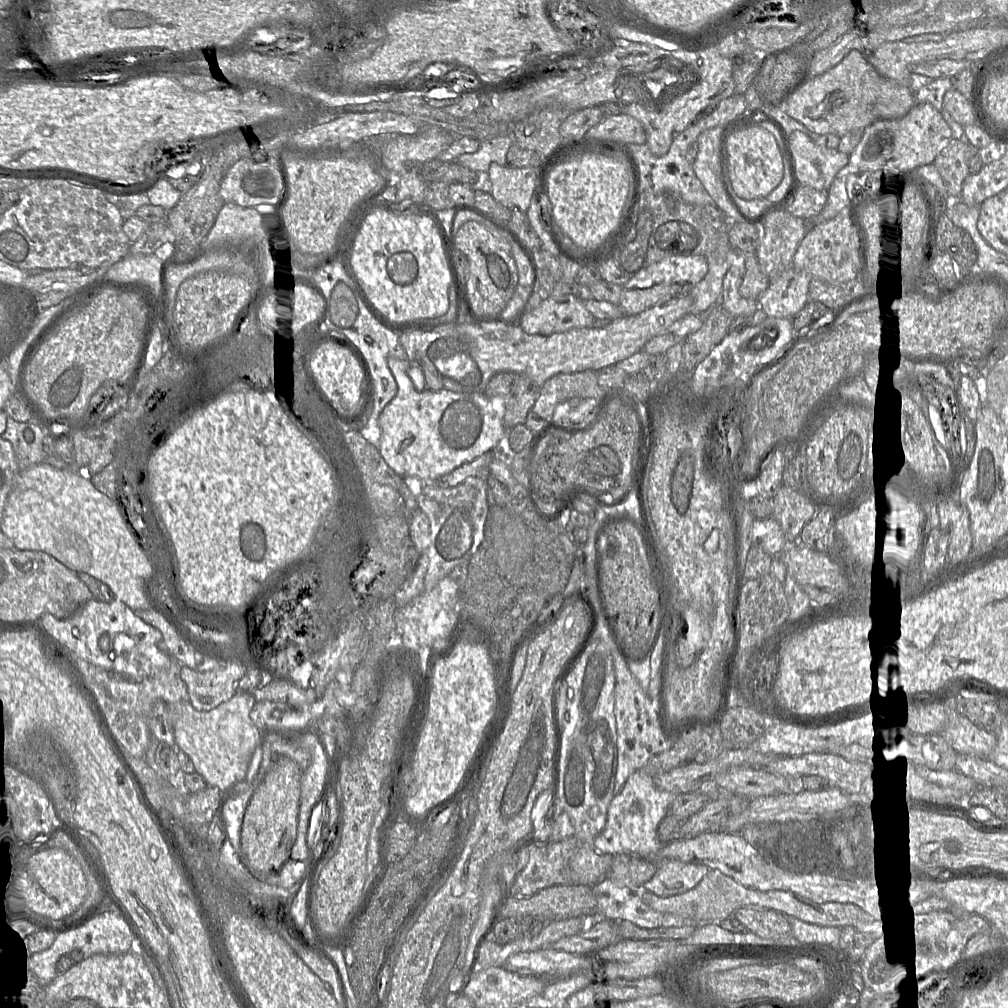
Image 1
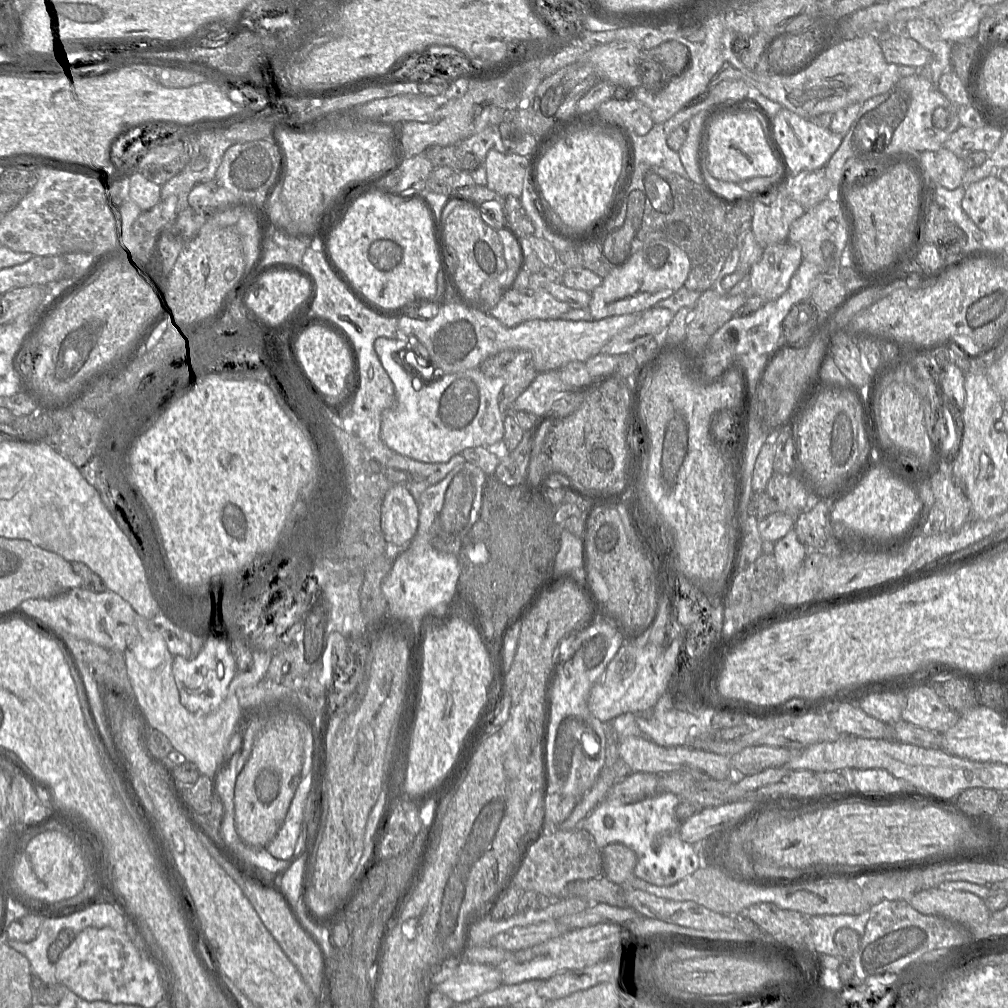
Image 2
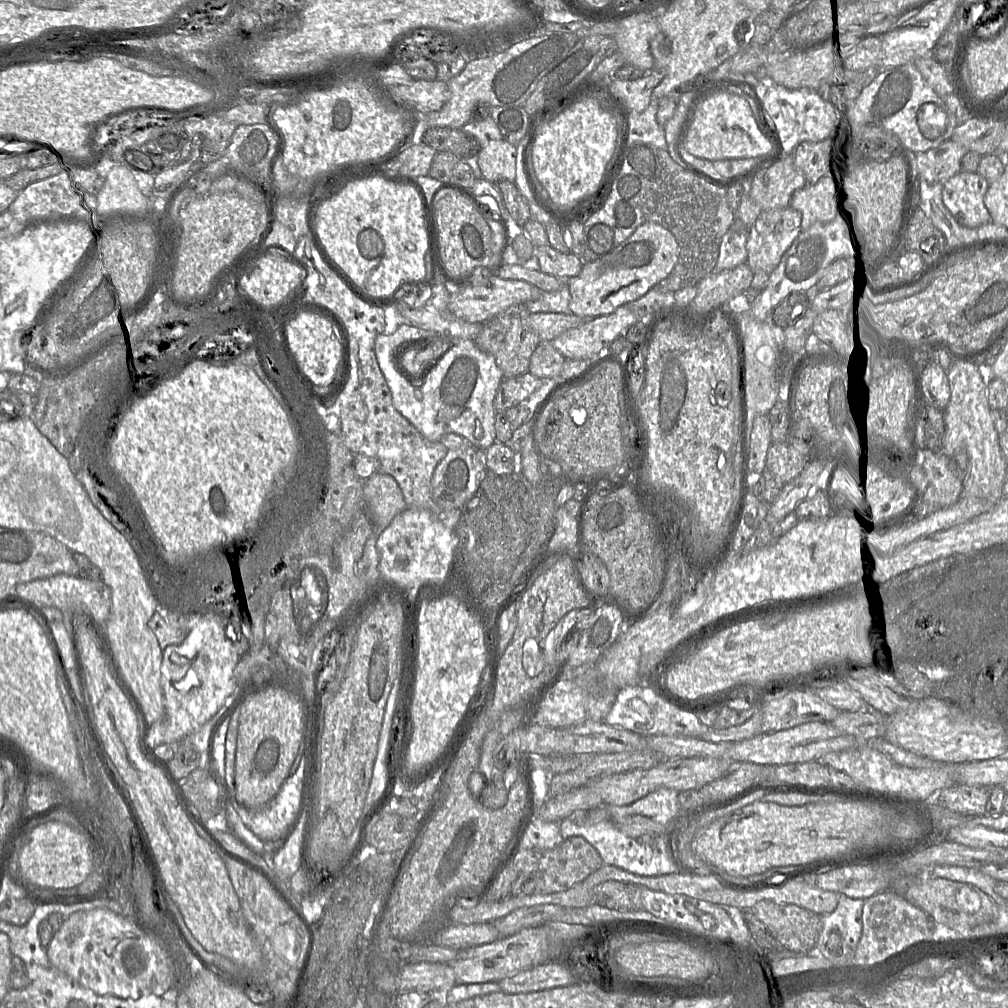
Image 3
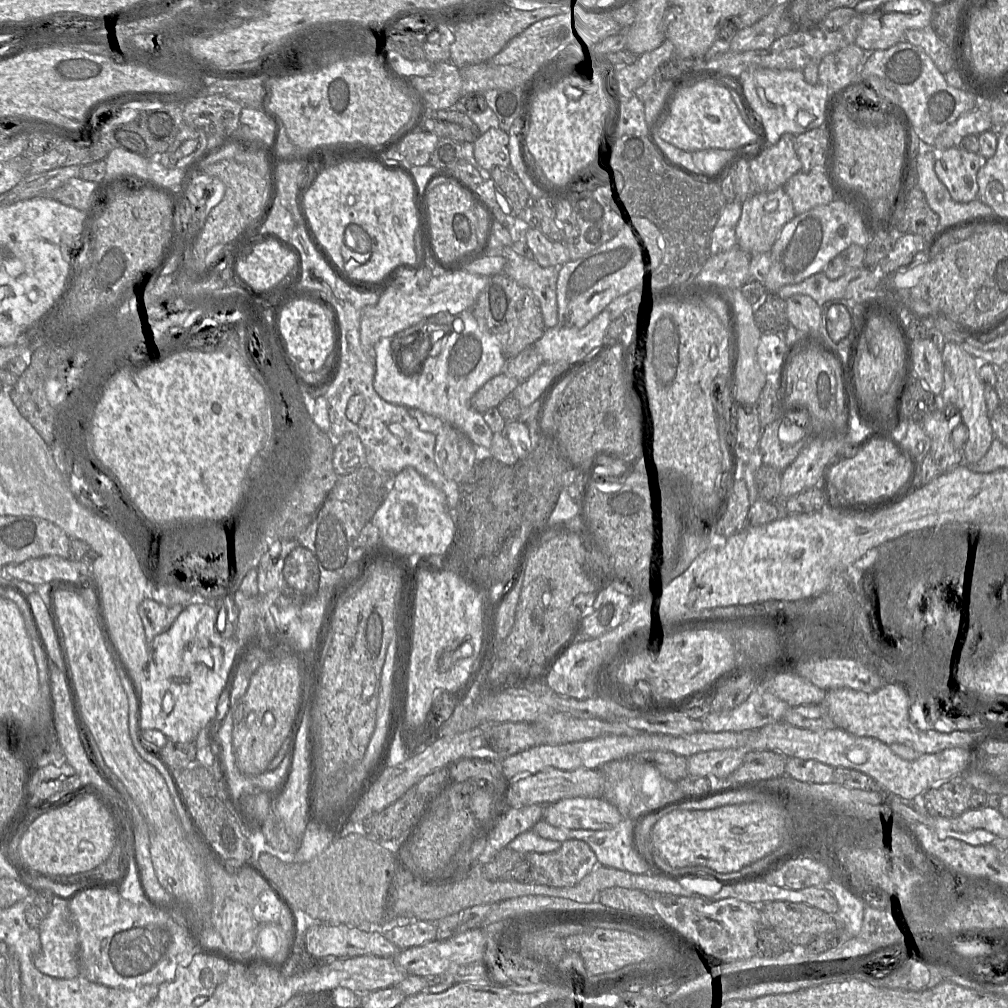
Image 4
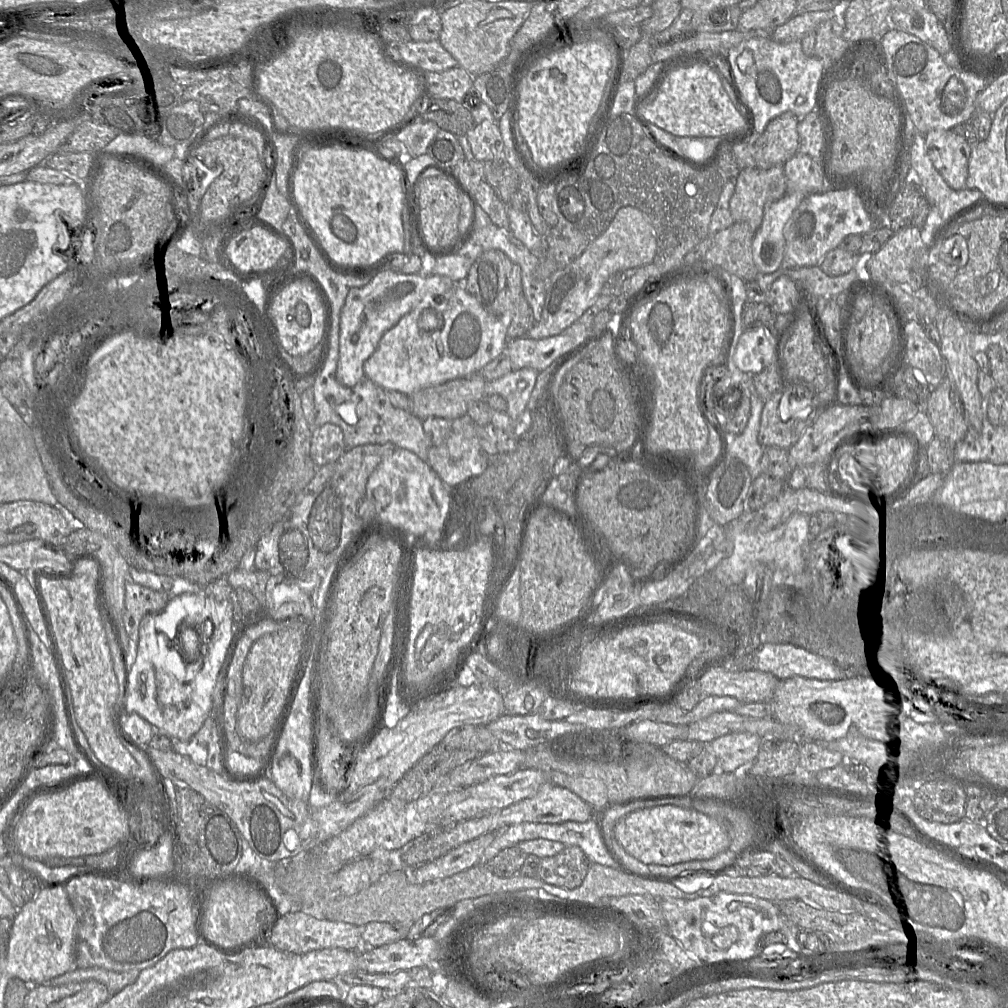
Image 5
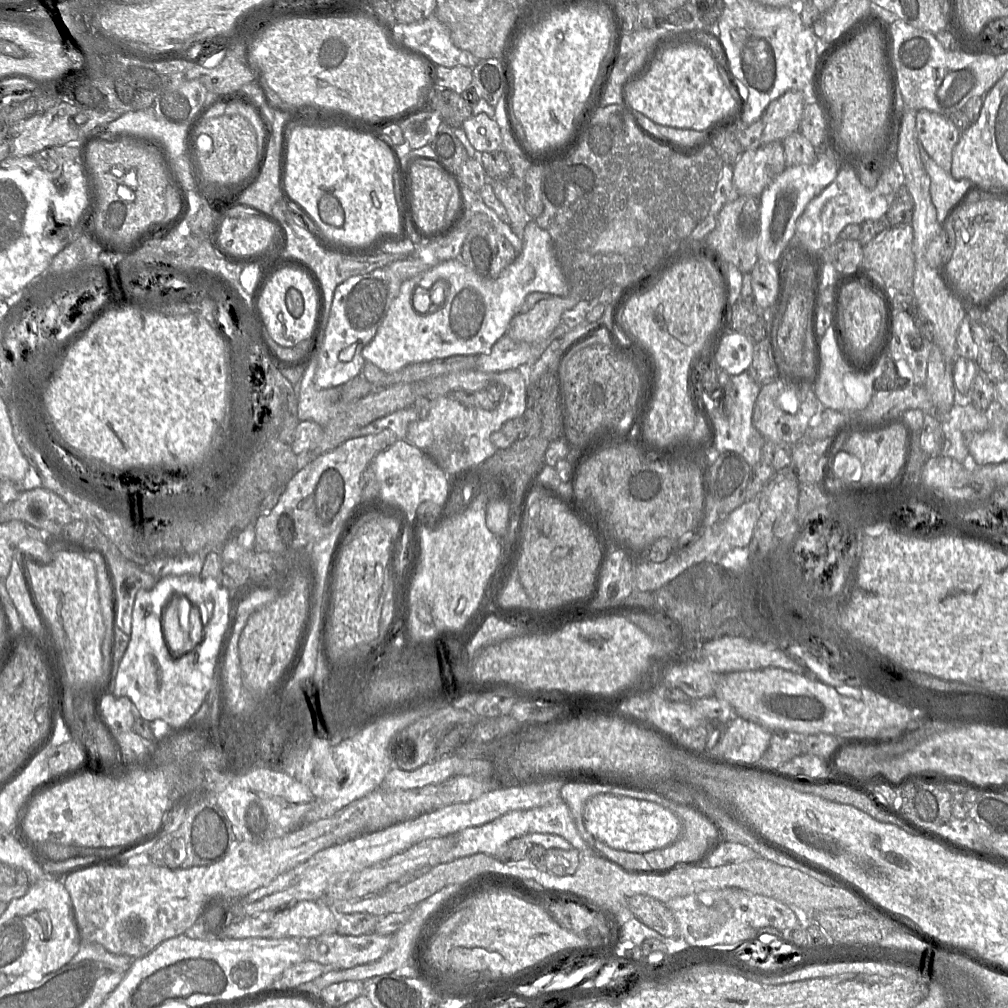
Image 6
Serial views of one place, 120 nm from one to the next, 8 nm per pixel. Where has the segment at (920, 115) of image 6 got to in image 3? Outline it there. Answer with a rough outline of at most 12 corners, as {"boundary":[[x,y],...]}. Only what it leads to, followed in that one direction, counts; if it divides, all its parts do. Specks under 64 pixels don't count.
{"boundary":[[961,170],[943,183],[942,199],[961,225],[992,221],[989,185]]}

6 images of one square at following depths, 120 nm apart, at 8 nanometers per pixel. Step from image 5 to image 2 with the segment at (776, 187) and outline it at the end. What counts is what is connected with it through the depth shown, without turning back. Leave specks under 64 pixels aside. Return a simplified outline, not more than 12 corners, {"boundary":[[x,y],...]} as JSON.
{"boundary":[[789,240],[764,247],[750,269],[765,302],[788,289],[803,260]]}

